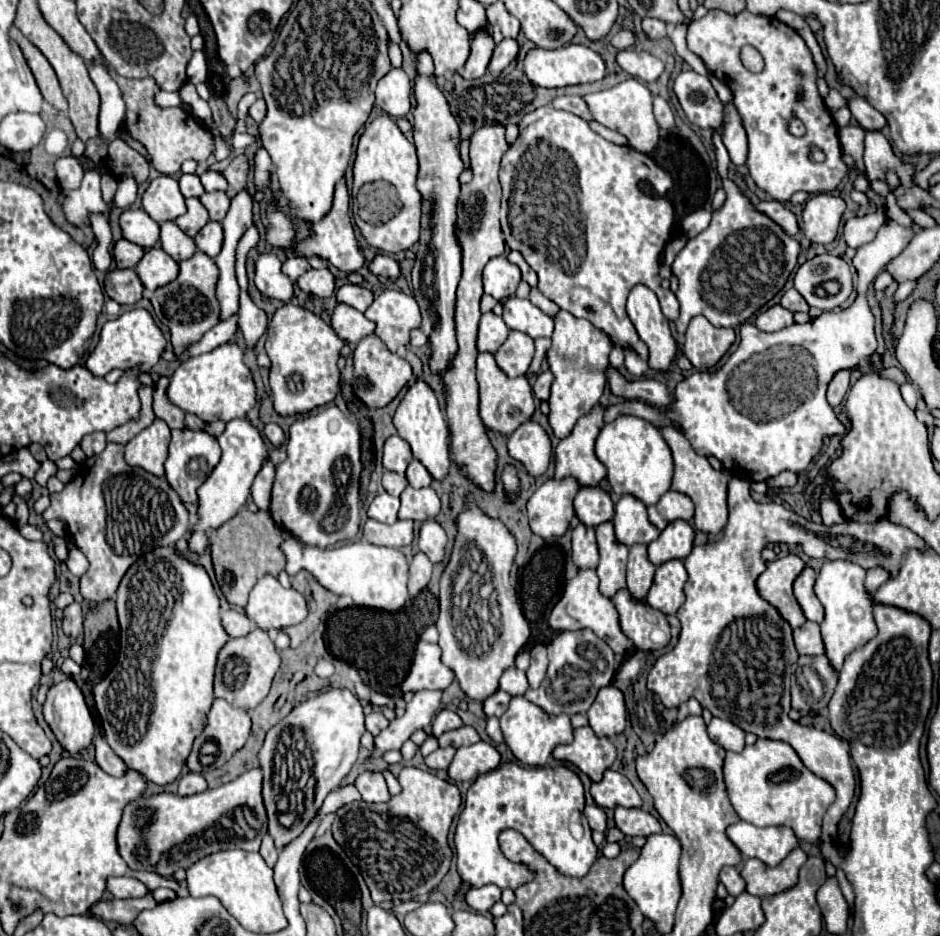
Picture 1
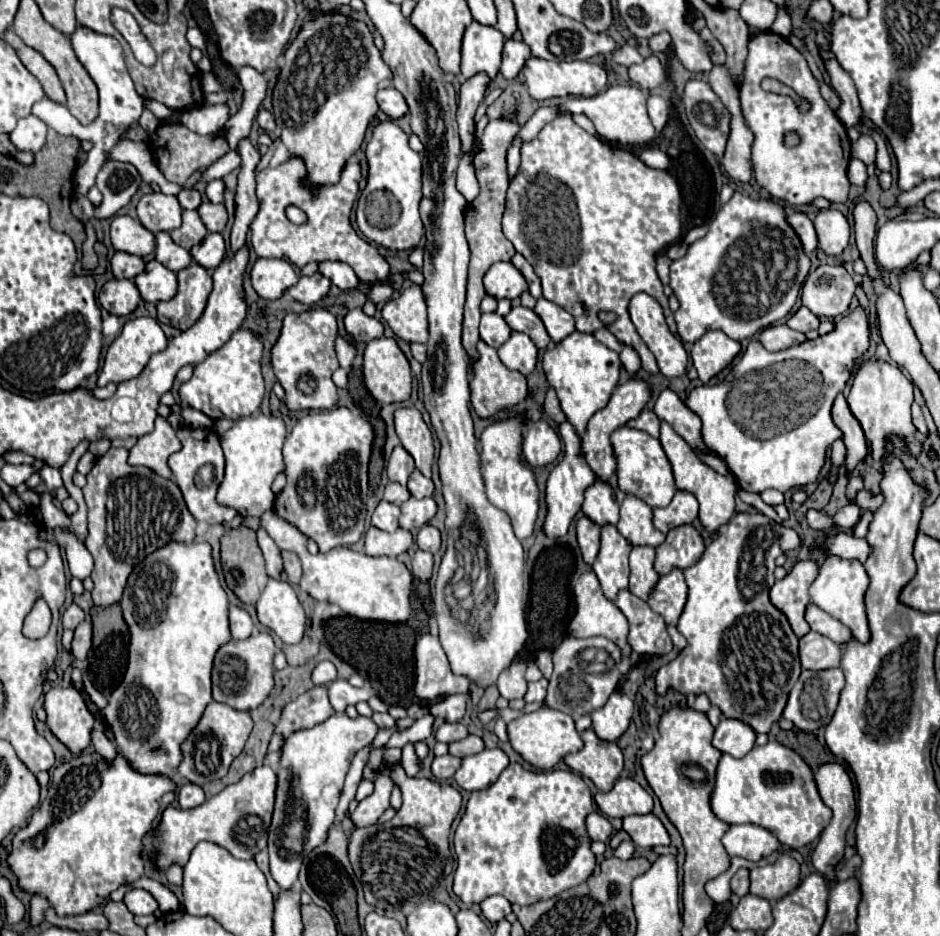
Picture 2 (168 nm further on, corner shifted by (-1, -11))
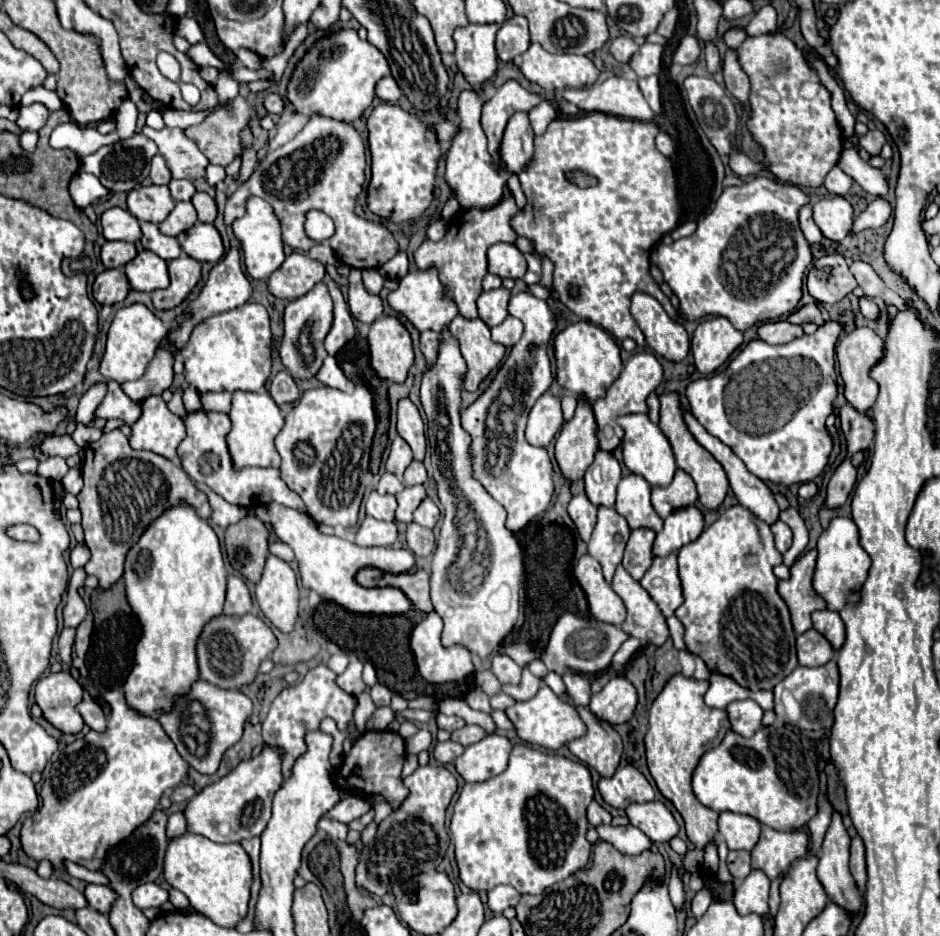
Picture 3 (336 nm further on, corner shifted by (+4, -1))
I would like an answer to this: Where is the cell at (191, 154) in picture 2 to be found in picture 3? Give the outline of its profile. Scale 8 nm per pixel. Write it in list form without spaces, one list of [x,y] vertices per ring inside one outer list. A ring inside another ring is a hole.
[[[242,96],[234,98],[230,106],[232,110],[228,110],[228,106],[218,108],[210,118],[206,118],[206,122],[184,130],[184,134],[196,142],[210,164],[228,166],[234,156],[242,152],[238,132],[254,116],[254,108]]]

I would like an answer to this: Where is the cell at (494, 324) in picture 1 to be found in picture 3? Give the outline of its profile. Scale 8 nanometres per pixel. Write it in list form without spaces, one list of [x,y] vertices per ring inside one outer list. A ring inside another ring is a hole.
[[[496,288],[494,292],[484,292],[476,302],[478,318],[490,328],[498,326],[508,316],[508,310],[506,310],[508,300],[510,300],[510,292],[506,288]]]

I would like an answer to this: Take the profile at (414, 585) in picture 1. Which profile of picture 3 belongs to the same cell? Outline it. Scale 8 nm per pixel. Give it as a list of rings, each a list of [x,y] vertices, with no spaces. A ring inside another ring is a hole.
[[[408,524],[408,532],[406,532],[406,540],[408,540],[408,548],[414,552],[416,558],[426,558],[432,554],[436,542],[434,542],[434,534],[428,528],[422,528],[418,524]]]

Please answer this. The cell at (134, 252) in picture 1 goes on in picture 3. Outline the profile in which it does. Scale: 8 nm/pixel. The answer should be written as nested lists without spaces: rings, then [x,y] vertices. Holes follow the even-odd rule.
[[[106,242],[100,258],[106,268],[122,268],[126,262],[136,258],[136,246],[132,242]]]

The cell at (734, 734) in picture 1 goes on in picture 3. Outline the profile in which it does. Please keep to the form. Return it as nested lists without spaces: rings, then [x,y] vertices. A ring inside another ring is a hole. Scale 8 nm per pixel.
[[[746,698],[746,700],[738,700],[738,702],[730,702],[726,706],[726,714],[728,714],[728,720],[730,720],[730,730],[744,736],[744,738],[750,738],[762,724],[762,708]]]

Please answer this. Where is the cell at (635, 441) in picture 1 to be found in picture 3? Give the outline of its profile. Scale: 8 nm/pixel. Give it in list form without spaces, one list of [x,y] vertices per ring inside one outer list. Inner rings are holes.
[[[626,414],[626,416],[620,416],[620,426],[624,430],[622,456],[624,456],[626,468],[632,474],[642,476],[650,486],[660,486],[660,488],[668,486],[674,478],[676,462],[674,462],[672,448],[666,436],[662,434],[662,430],[658,428],[658,424],[652,424],[646,414]]]

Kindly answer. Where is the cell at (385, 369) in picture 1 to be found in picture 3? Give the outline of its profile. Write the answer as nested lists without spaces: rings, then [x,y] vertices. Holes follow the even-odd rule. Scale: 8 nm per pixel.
[[[382,316],[368,332],[370,368],[388,384],[402,384],[414,364],[414,350],[408,330],[394,316]]]

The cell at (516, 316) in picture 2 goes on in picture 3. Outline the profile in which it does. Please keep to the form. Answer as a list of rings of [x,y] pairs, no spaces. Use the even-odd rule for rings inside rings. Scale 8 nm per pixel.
[[[528,292],[512,296],[508,312],[522,320],[524,334],[506,356],[490,388],[472,406],[462,410],[462,426],[472,436],[472,454],[476,458],[474,476],[482,482],[486,492],[506,508],[506,526],[512,532],[518,532],[546,510],[554,492],[552,464],[546,448],[530,446],[524,438],[524,428],[530,408],[554,380],[548,344],[556,326],[556,314],[544,300],[534,298]]]

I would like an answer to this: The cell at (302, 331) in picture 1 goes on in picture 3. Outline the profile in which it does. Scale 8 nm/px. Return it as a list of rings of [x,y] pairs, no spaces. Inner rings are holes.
[[[322,282],[316,284],[308,294],[292,300],[286,306],[286,310],[284,310],[284,338],[282,338],[282,344],[280,344],[278,352],[280,352],[280,360],[282,360],[284,368],[290,372],[290,376],[294,380],[314,380],[316,378],[324,358],[328,356],[328,352],[324,350],[324,338],[326,338],[330,326],[332,326],[332,298],[328,294],[326,284],[322,284]]]

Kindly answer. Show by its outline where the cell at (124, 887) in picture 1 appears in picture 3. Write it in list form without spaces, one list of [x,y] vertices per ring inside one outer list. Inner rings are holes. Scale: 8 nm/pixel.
[[[148,882],[148,884],[140,884],[136,886],[136,890],[132,890],[132,902],[144,910],[144,908],[158,908],[162,902],[168,900],[168,890],[164,890],[162,886]]]

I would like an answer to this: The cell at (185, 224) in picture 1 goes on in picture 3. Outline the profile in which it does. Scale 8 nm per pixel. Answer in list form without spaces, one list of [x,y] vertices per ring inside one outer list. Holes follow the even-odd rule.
[[[176,202],[176,208],[160,224],[160,232],[166,236],[178,236],[196,224],[196,210],[192,202]]]

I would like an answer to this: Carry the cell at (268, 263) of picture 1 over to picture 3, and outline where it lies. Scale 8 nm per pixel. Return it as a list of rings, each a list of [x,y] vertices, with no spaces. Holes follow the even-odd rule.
[[[250,198],[246,204],[246,216],[232,222],[232,230],[238,240],[242,240],[242,254],[248,276],[256,280],[268,280],[268,276],[278,270],[284,262],[284,250],[282,250],[282,238],[280,238],[280,224],[274,216],[268,202],[262,198]]]

